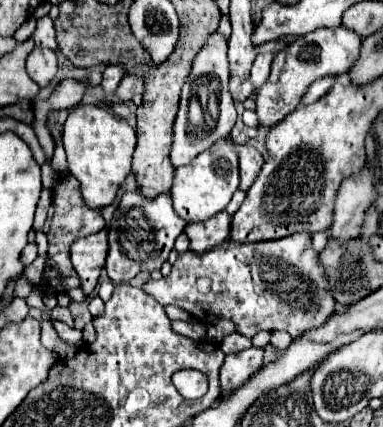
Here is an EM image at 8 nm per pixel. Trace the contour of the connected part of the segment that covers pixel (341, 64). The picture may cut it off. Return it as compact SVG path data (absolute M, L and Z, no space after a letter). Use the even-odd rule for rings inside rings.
M339 25L335 29L317 29L307 35L297 37L291 45L287 45L283 51L277 51L271 63L271 75L267 83L255 93L257 97L257 109L261 125L275 125L285 115L289 115L299 105L299 97L307 91L307 87L323 77L337 77L347 73L355 61L359 59L363 37L359 37L355 31Z

